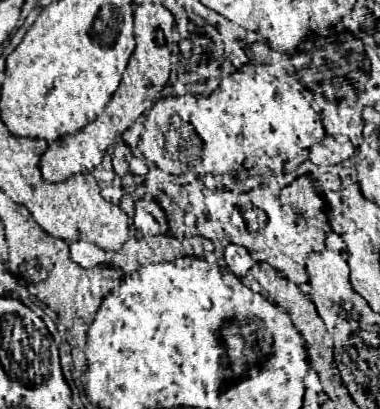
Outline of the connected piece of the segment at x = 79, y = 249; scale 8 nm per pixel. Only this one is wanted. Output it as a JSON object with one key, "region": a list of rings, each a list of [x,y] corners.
{"region":[[[76,240],[68,248],[70,248],[70,260],[76,262],[78,266],[82,266],[82,268],[90,268],[90,266],[96,266],[96,264],[102,262],[100,260],[102,252],[96,246],[88,244],[88,242]]]}

